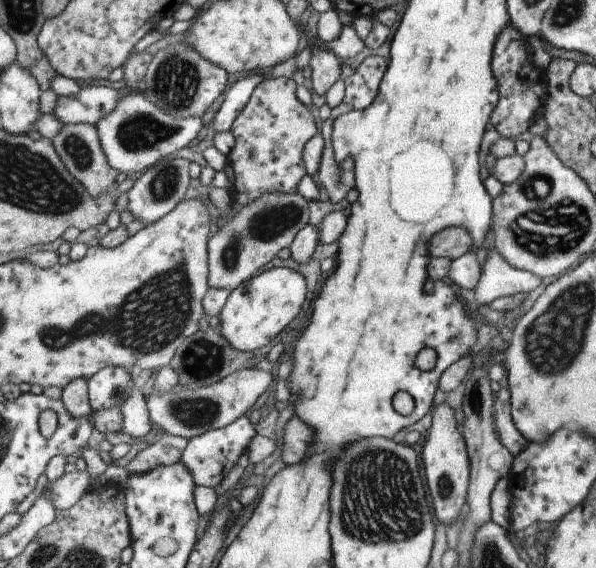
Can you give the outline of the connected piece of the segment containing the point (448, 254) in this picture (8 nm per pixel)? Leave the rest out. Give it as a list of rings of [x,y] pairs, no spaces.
[[[449,226],[433,237],[433,245],[429,247],[429,257],[444,257],[452,260],[466,254],[472,249],[472,237],[461,226]]]

